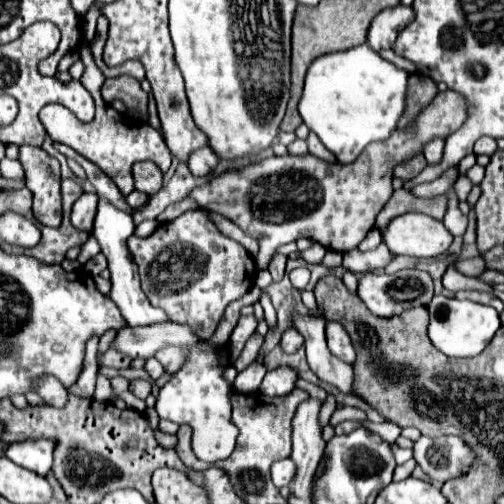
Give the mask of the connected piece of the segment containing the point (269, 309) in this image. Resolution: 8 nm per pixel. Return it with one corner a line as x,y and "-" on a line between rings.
262,293
261,299
260,299
260,304
264,310
265,320
268,324
268,327
269,328
275,327
275,325
277,323
276,311
271,303
270,298
268,297
268,295
266,293

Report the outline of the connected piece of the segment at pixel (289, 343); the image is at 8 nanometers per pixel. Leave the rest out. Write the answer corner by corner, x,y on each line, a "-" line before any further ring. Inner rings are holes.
289,329
289,331
283,333
279,345
281,345
281,349
285,353
295,353
303,345
303,337
301,337
301,333
297,329

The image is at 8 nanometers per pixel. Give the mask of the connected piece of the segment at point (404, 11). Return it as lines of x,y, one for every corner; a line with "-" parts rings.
397,5
391,9
383,9
371,23
367,43
371,49
381,51
381,49
391,49
399,31
411,23
415,17
415,11
411,11
411,5

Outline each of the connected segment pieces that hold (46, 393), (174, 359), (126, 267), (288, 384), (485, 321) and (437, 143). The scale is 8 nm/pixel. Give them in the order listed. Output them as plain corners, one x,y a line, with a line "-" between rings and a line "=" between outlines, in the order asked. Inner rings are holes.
41,375
35,379
35,393
53,407
63,407
67,401
67,389
57,379
53,379
53,375
=
165,347
165,349
157,351
155,357
161,361
161,365
169,373
175,373
175,369
179,369
183,365
183,349
181,347
=
99,199
99,209
97,209
95,225
93,225
93,237
99,241
101,253
109,261
109,271
111,271
111,293
109,293
109,297
119,307
121,315
125,317
125,321
129,325
153,325
153,323
167,321
167,315
161,309
153,309
153,305
149,303
149,299
141,291
137,265
135,265
135,261
127,249
127,239
133,235
133,231
135,231
135,225
133,225
131,213
119,211
117,207
109,205
105,199
=
279,365
277,369
267,371
263,383
261,383
261,393
265,395
287,395
295,389
295,383
299,379
299,373
289,367
289,365
=
435,295
427,309
431,315
429,339
447,357
477,357
489,345
495,331
501,327
499,313
493,307
473,301
459,301
455,297
449,299
443,295
=
433,139
431,143
425,145
423,155
425,155
425,159
427,159
429,165
435,165
435,163
439,163
443,159
443,145
445,145
443,139

